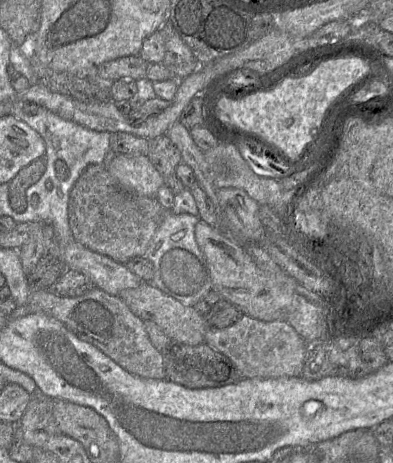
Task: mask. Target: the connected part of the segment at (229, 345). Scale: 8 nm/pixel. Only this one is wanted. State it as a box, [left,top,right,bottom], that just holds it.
[205,315,307,378]

